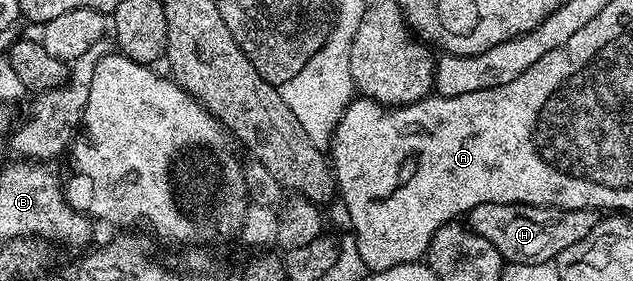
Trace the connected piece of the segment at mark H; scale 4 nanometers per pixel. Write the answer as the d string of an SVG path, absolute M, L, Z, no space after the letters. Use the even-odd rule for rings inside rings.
M489 201L466 214L468 228L482 235L482 239L490 239L505 262L514 265L553 262L566 248L586 239L599 220L599 212L594 209L558 209L545 205L507 205Z

